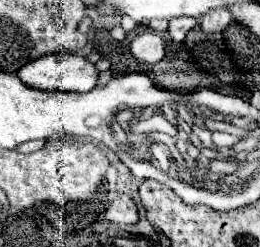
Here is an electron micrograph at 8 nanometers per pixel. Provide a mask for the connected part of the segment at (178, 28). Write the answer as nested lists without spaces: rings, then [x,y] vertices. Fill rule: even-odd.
[[[178,17],[178,19],[172,19],[172,21],[168,23],[170,39],[176,41],[176,43],[184,41],[186,33],[188,33],[192,27],[196,27],[196,19],[192,19],[192,17]]]

